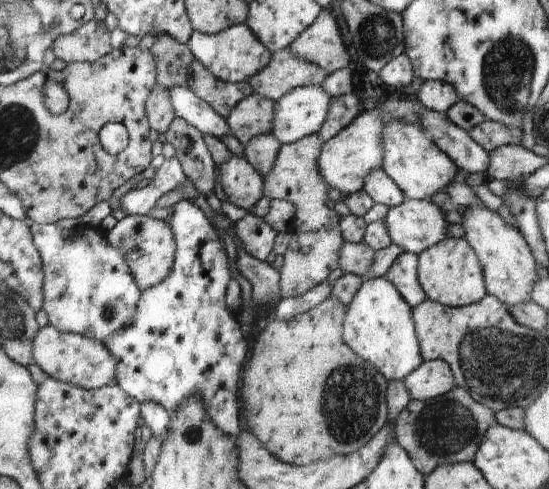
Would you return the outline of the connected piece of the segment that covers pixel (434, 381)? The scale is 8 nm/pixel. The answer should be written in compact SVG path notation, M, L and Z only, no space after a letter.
M424 361L403 380L413 400L439 399L456 386L453 370L446 361Z

